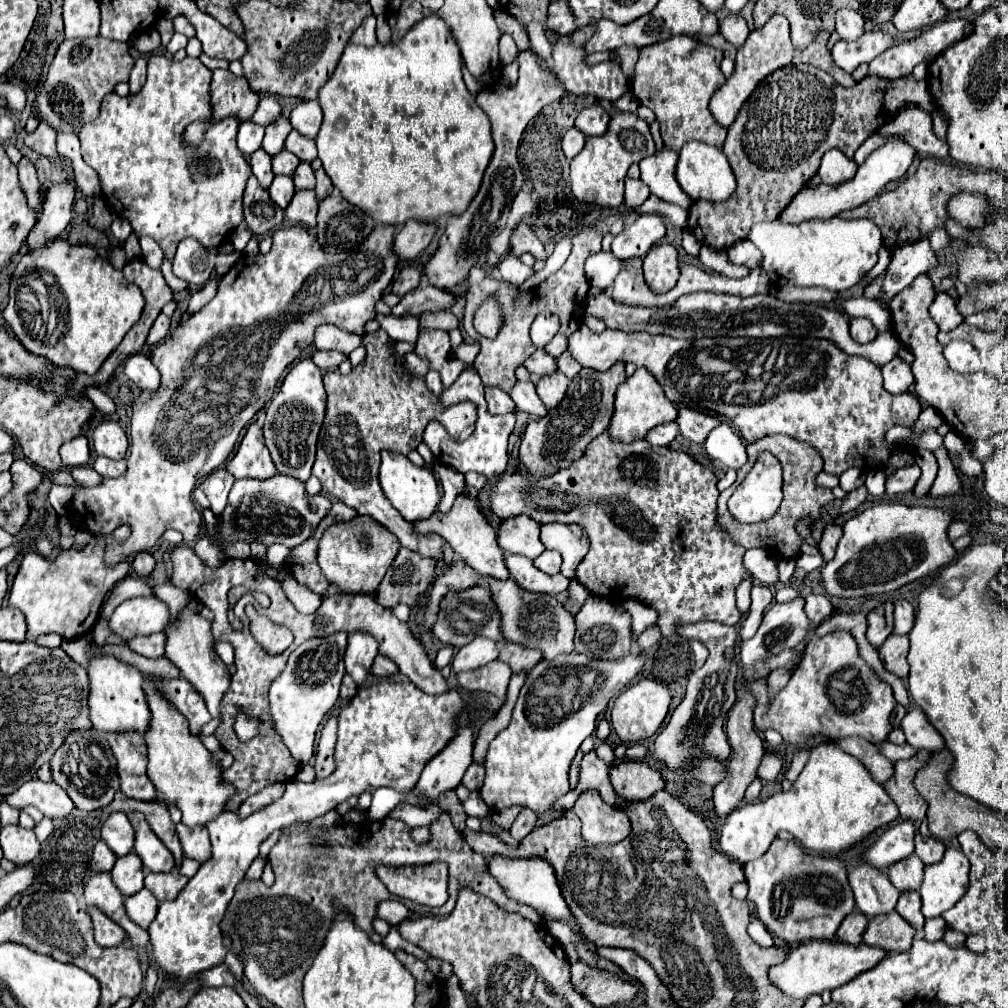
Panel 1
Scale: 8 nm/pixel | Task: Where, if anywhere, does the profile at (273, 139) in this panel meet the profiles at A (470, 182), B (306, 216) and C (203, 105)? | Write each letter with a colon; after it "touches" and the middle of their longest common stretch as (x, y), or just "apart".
A: touches (289, 122)
B: apart
C: apart

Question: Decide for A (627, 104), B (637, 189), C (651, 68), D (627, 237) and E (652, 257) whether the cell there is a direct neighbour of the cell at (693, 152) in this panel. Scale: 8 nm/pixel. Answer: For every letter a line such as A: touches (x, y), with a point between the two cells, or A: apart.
A: apart
B: apart
C: touches (700, 141)
D: apart
E: apart

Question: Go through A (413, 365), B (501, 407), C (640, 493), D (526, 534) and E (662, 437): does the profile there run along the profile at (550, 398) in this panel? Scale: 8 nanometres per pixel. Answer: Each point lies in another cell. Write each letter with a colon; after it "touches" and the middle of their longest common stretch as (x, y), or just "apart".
A: apart
B: apart
C: apart
D: apart
E: apart

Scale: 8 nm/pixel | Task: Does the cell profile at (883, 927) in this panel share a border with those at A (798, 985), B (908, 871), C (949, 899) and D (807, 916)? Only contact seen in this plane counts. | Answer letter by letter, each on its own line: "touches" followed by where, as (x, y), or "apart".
A: touches (875, 946)
B: apart
C: apart
D: apart

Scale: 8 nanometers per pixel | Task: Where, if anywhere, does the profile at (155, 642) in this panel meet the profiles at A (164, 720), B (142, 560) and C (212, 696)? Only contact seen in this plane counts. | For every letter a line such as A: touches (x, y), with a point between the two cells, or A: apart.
A: apart
B: apart
C: touches (165, 643)

